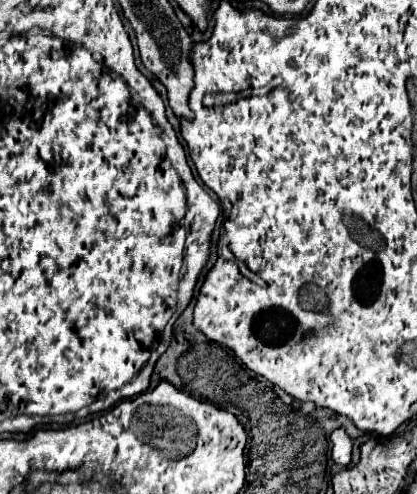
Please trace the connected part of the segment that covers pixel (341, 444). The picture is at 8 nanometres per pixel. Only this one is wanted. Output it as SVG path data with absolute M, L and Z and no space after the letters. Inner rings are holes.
M336 429L332 433L332 443L334 443L334 447L332 447L334 461L338 465L346 467L352 461L352 445L354 445L354 441L348 437L348 433L344 429Z

